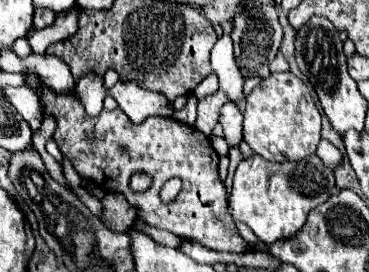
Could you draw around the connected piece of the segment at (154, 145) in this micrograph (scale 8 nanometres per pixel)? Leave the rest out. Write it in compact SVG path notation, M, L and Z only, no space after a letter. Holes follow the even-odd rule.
M44 87L44 113L56 117L56 133L54 139L64 155L74 163L76 171L94 181L104 191L122 193L128 203L138 207L138 217L152 227L172 231L182 239L194 239L204 247L220 253L248 253L250 245L240 237L234 219L228 215L226 203L226 185L218 177L218 155L212 149L206 135L202 135L194 127L184 127L170 117L152 117L142 125L130 123L130 119L114 111L102 111L96 119L84 113L82 103L74 93L56 95ZM92 135L96 139L96 147L88 151L88 139ZM136 173L146 173L152 177L150 189L136 193L130 189L130 177ZM178 177L182 181L182 189L178 197L170 203L160 199L162 185Z

